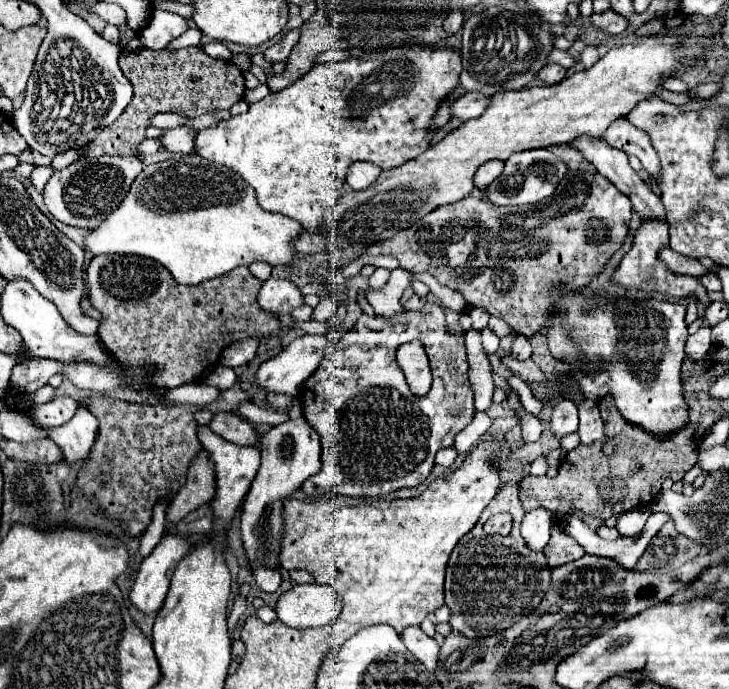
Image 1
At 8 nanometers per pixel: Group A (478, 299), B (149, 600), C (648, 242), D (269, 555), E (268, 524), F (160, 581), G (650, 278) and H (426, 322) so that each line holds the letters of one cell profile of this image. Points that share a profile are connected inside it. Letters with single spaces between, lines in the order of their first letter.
A
B F
C G
D E
H

